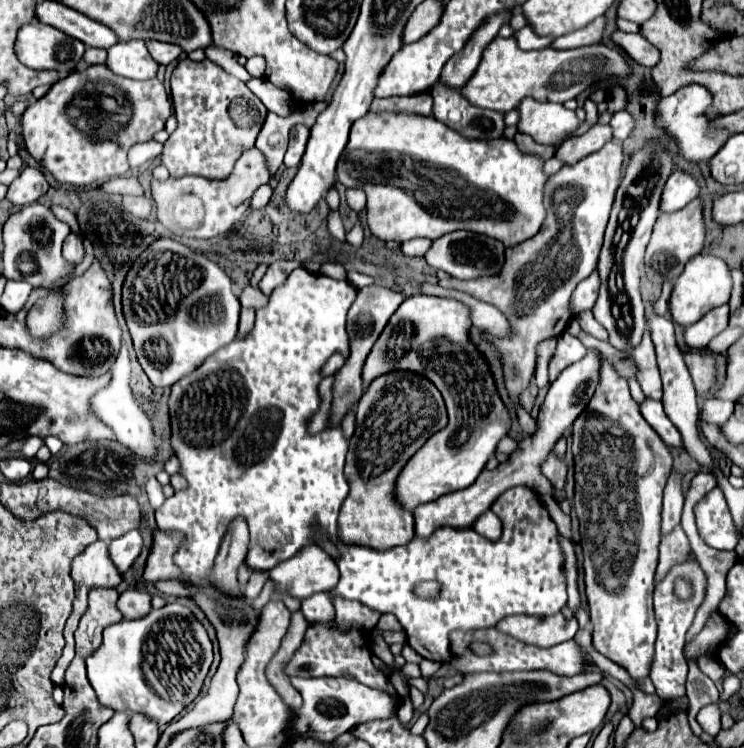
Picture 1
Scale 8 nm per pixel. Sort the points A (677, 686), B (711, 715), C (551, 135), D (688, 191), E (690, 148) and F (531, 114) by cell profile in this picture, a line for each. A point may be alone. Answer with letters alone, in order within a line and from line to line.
A
B
C F
D
E

